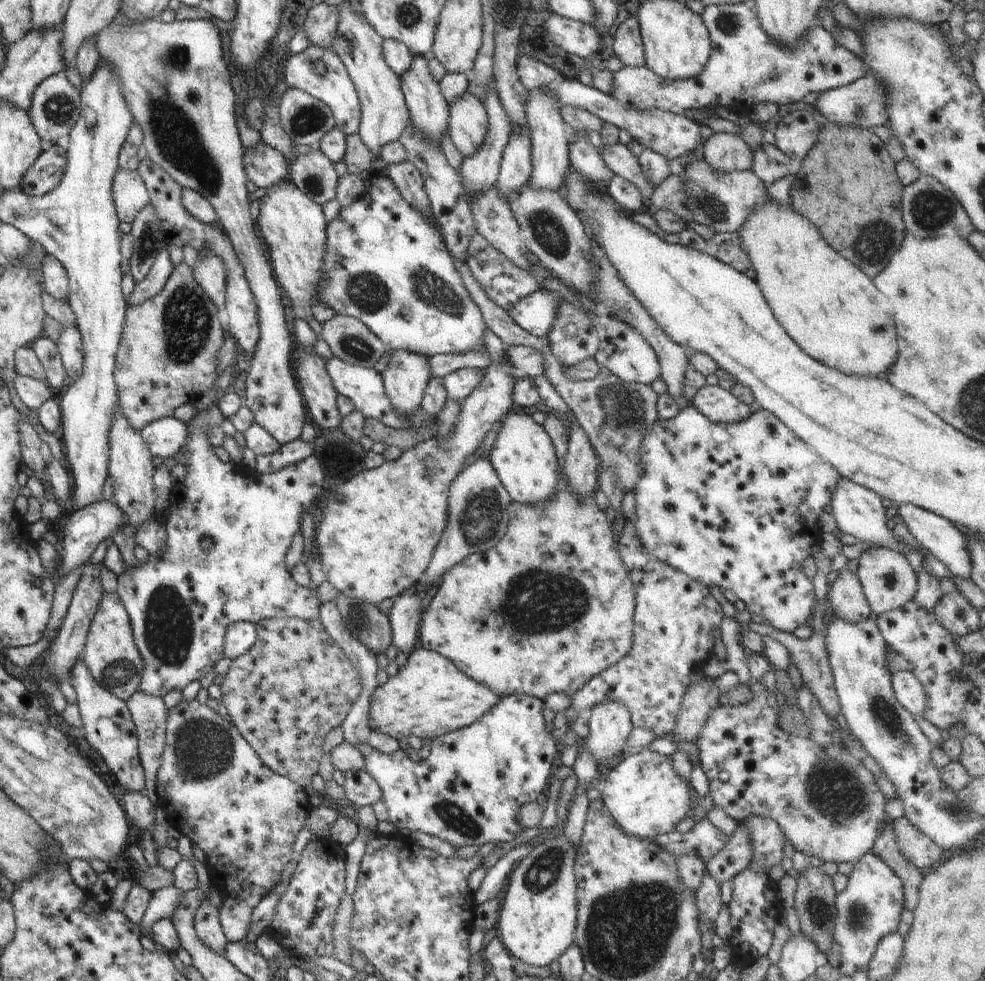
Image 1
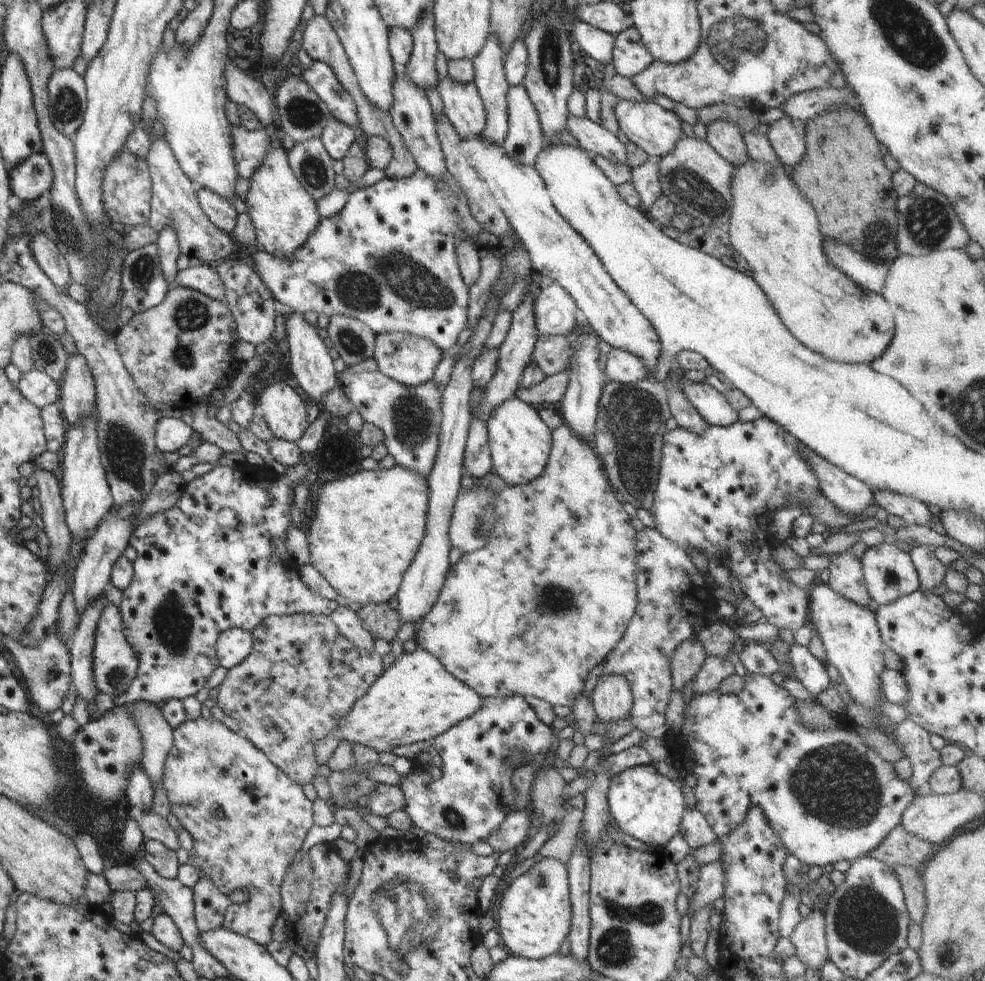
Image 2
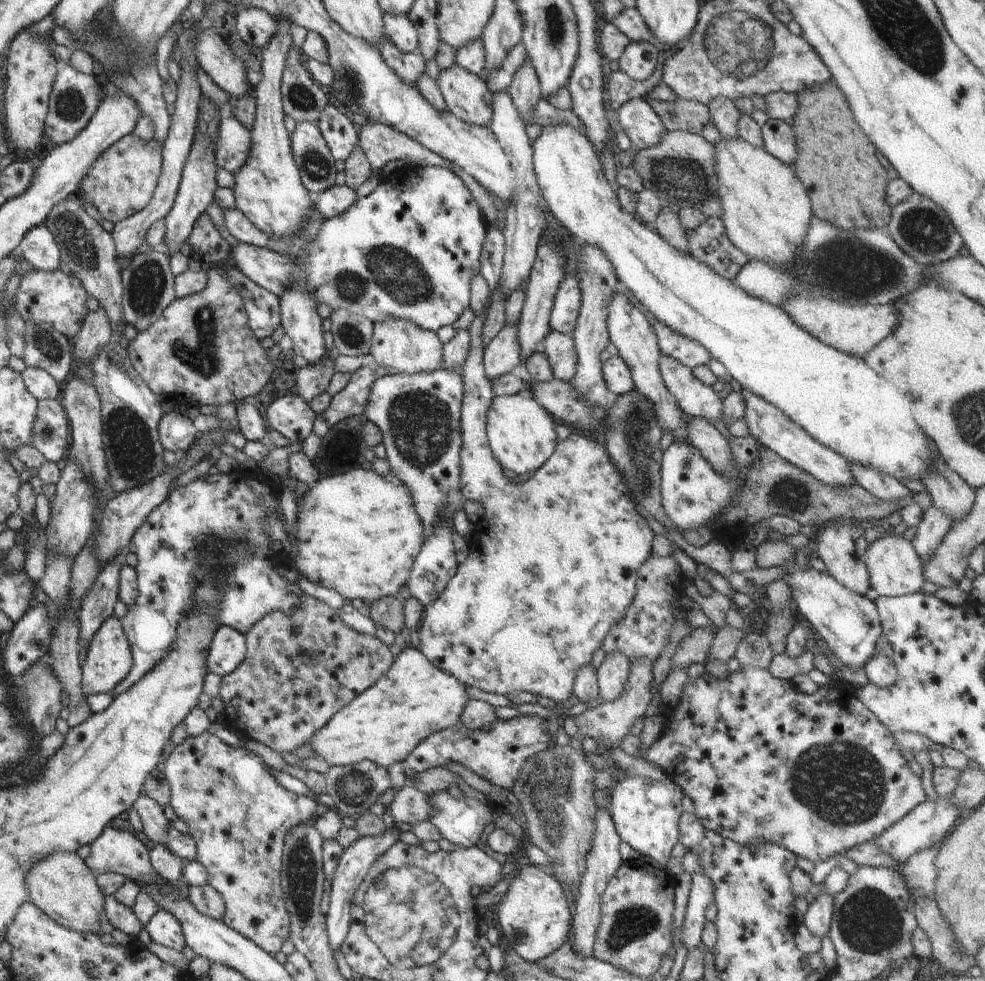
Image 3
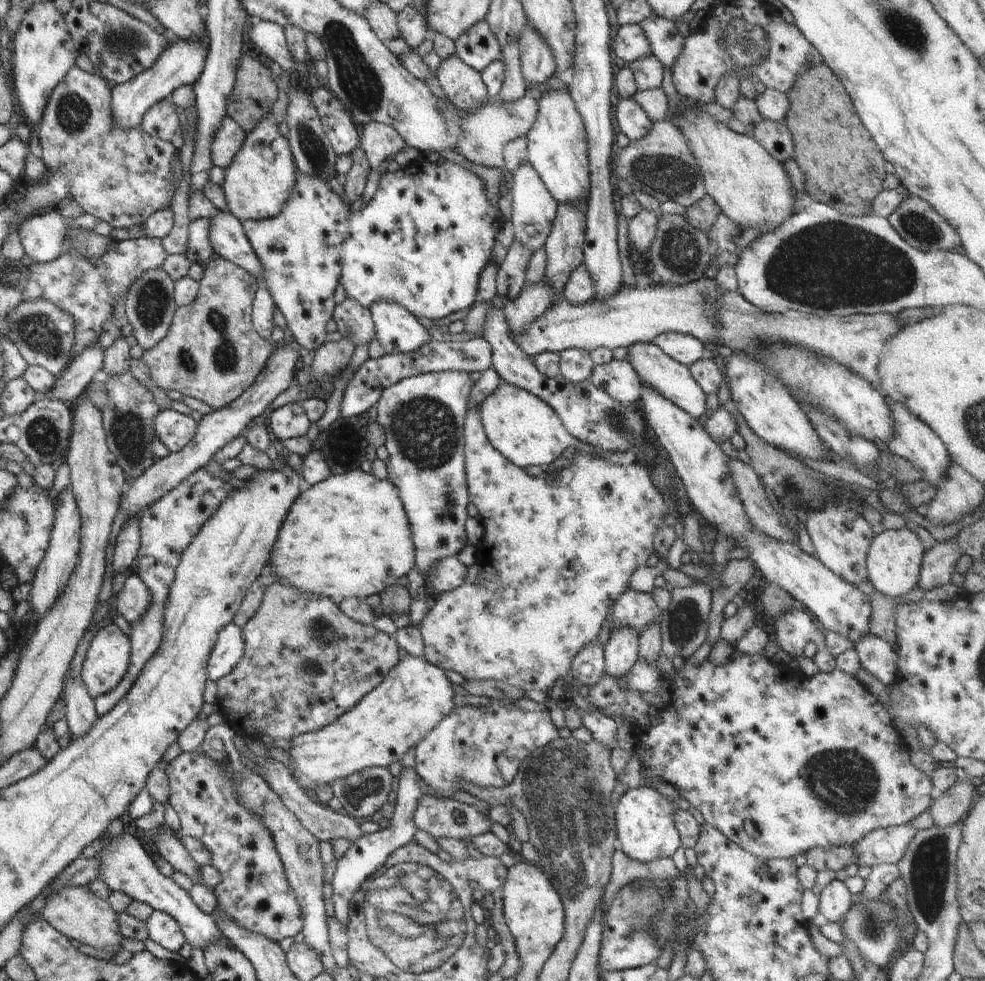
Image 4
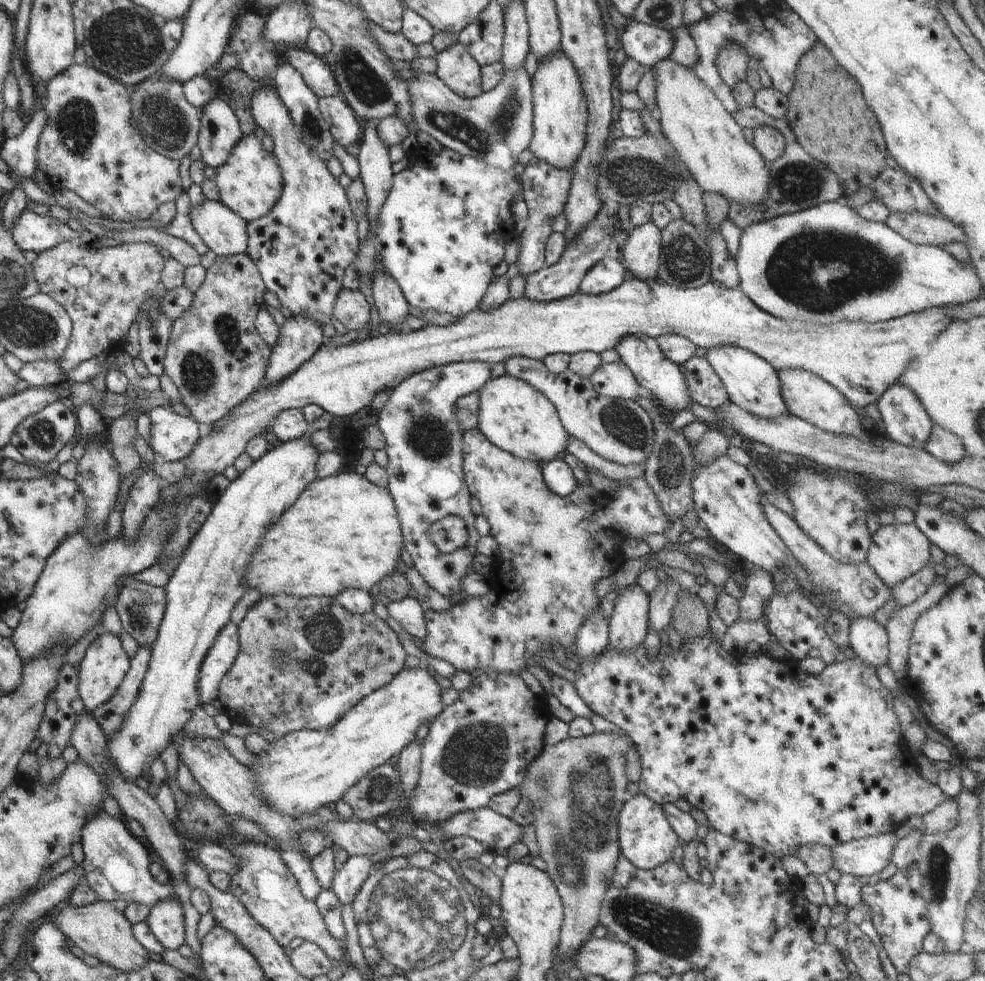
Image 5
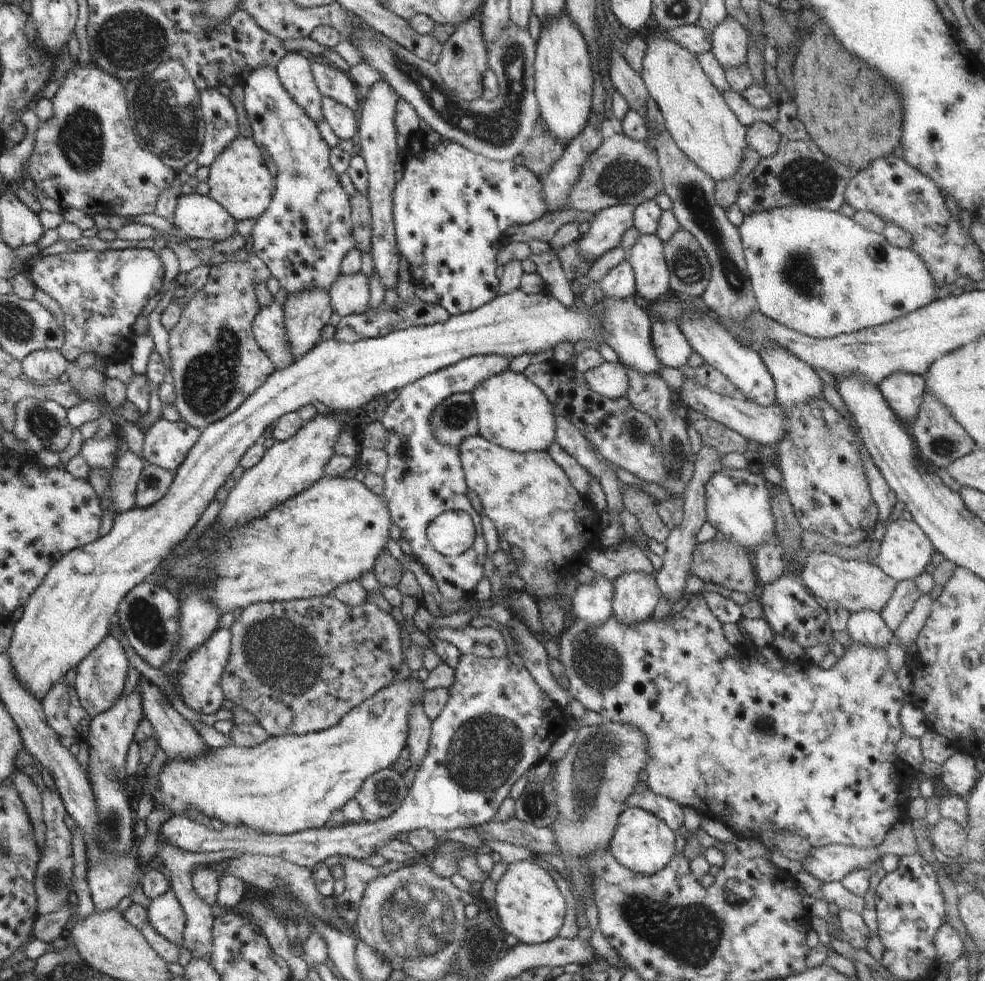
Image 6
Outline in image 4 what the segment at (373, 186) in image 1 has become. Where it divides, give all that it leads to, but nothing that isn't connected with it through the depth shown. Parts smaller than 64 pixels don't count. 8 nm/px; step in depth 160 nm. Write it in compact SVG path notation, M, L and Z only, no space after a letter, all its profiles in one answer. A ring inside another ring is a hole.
M444 159L441 164L425 161L422 166L412 165L408 168L400 168L395 172L384 171L379 181L377 191L370 204L363 206L360 211L351 210L351 219L348 223L350 236L345 239L341 248L342 273L339 278L339 283L343 284L346 289L346 297L353 298L353 301L366 308L369 308L377 300L394 301L404 305L416 318L426 317L430 320L454 314L458 310L468 310L476 300L480 273L487 263L491 263L490 256L492 256L492 248L494 248L494 236L506 222L500 209L490 203L484 180L464 165ZM218 211L209 220L209 241L215 256L246 269L264 284L260 259L249 244L242 223L230 211Z

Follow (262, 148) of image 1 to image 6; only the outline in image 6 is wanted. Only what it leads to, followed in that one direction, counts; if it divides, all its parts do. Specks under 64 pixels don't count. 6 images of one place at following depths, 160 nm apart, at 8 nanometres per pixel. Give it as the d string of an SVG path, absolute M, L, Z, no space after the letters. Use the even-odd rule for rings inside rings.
M218 89L199 92L201 116L204 120L205 136L196 162L206 168L222 154L226 146L239 137L240 128L234 106Z

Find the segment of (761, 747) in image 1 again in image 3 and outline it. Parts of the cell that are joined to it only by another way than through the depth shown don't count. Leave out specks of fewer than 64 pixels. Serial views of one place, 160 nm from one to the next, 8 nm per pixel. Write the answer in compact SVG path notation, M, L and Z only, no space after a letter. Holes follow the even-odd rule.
M740 667L732 671L725 679L714 677L705 672L701 677L690 679L683 688L680 702L672 710L664 712L666 726L662 736L642 752L642 756L652 764L656 763L676 783L684 795L695 806L695 815L706 829L721 834L730 841L742 846L754 847L766 842L781 846L793 852L797 857L808 858L821 868L821 863L853 846L867 843L875 836L881 835L890 825L902 820L911 810L927 800L918 777L902 757L902 748L895 741L893 734L870 712L870 709L857 697L857 689L842 680L829 685L820 685L812 694L802 693L794 688L791 681L777 679L768 669L758 667Z

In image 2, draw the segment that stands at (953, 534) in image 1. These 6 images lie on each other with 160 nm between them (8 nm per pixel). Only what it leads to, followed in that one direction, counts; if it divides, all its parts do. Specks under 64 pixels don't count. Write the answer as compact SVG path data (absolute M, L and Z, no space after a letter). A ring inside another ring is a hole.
M874 489L873 500L886 512L900 516L908 524L918 524L918 526L928 526L932 520L932 513L928 507L913 496L895 493L889 490Z

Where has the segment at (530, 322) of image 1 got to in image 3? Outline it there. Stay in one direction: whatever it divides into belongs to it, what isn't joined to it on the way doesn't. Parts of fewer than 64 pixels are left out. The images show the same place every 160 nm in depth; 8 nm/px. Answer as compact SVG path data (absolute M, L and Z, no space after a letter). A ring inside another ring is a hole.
M566 274L554 299L549 322L552 331L572 336L581 307L581 294L579 278Z

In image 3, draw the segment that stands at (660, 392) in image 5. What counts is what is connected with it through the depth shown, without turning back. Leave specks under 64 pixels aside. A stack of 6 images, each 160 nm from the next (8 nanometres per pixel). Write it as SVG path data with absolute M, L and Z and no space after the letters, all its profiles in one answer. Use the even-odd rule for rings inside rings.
M660 355L659 371L663 378L663 383L666 388L674 395L676 402L688 418L703 418L708 420L721 420L723 412L723 394L714 392L712 387L705 385L701 380L698 380L692 372L691 368L680 364L674 358L666 355Z

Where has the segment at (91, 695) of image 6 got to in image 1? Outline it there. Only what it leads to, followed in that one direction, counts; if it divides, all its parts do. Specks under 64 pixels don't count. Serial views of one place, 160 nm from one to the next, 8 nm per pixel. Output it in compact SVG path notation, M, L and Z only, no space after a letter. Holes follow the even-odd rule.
M104 592L90 627L90 634L86 637L83 650L84 662L100 686L103 686L110 695L127 701L139 690L144 663L133 639L127 610L117 593Z

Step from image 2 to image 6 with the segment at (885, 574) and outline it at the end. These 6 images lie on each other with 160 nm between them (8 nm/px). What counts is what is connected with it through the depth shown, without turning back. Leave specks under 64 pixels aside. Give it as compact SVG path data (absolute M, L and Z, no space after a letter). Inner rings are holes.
M904 519L889 520L884 524L886 534L875 558L869 557L869 562L878 566L882 572L894 578L897 582L903 582L908 579L914 579L926 571L926 566L931 563L932 556L935 553L934 546L926 537L926 534L913 521Z

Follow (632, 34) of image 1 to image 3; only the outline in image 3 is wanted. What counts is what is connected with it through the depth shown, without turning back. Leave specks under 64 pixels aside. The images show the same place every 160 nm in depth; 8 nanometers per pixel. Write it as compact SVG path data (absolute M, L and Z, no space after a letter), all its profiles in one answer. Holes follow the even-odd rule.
M632 41L619 58L619 70L632 80L648 80L660 62L657 52L658 47L653 44Z

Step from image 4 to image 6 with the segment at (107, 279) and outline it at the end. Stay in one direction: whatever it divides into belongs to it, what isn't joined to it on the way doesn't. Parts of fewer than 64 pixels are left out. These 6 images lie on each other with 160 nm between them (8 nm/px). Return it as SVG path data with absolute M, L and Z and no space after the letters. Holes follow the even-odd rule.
M152 249L86 250L67 251L62 254L44 256L27 270L36 288L53 298L64 313L65 342L59 349L62 357L74 362L81 354L90 353L100 356L104 362L114 364L126 362L134 342L133 324L139 318L148 301L161 290L164 279L164 266L161 265L156 251Z

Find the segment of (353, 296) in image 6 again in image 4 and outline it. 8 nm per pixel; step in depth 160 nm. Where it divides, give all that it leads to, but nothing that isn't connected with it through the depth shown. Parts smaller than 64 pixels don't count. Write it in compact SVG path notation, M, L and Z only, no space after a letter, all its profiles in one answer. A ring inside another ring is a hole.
M346 297L343 302L336 303L333 312L337 330L344 339L350 339L355 348L361 344L370 344L375 338L375 322L369 308Z

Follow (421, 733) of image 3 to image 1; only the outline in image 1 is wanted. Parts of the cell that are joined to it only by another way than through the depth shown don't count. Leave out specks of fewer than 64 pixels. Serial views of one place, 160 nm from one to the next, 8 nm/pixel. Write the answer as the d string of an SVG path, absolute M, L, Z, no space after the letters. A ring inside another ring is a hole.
M425 648L409 654L407 664L372 693L368 726L371 731L400 740L402 737L439 737L464 728L486 714L502 697L466 676L445 656Z

